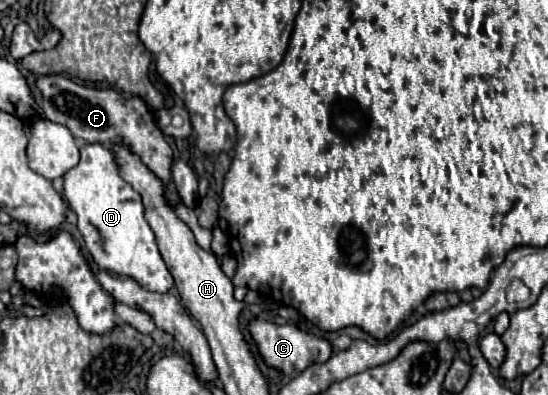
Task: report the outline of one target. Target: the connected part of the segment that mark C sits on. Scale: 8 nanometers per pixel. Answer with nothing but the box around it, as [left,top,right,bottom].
[246,319,332,375]

